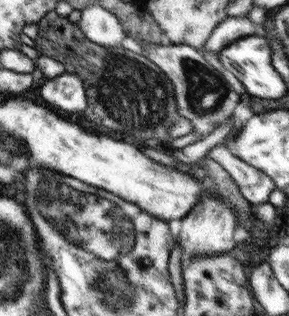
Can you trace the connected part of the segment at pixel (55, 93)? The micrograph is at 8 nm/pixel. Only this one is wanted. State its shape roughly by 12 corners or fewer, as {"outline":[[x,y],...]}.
{"outline":[[67,72],[39,84],[39,96],[65,112],[85,112],[81,78]]}

